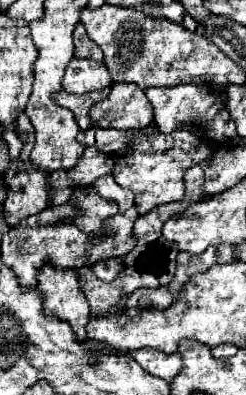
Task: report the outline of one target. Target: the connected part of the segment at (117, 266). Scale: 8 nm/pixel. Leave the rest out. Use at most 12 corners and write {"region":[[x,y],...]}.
{"region":[[122,259],[92,265],[102,281],[114,281],[124,271]]}

